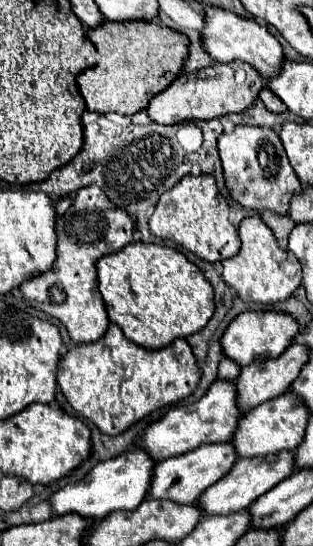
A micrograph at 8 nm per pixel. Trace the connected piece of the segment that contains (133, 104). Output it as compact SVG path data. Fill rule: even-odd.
M105 21L103 25L89 31L89 37L99 51L101 61L97 67L79 75L77 85L85 97L87 109L99 115L133 115L143 111L151 97L163 91L165 85L181 73L189 57L189 39L183 33L147 21Z

